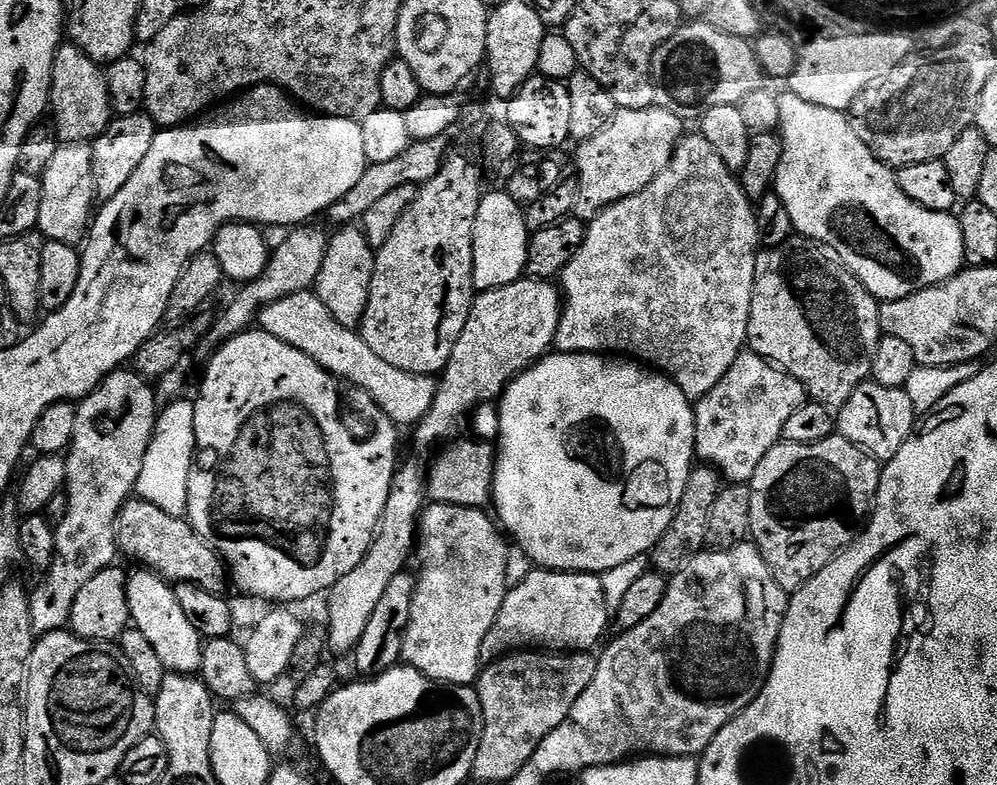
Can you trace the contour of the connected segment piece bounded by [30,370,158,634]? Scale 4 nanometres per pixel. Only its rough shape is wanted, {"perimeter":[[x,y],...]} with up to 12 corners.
{"perimeter":[[117,370],[76,404],[69,510],[30,592],[36,634],[113,567],[156,429],[156,392]]}

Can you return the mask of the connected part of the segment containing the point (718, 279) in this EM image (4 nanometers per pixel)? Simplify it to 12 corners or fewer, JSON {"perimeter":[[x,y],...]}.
{"perimeter":[[699,134],[599,212],[555,347],[695,402],[748,343],[753,201]]}

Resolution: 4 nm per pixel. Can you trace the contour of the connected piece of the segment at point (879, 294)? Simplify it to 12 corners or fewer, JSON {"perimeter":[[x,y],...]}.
{"perimeter":[[776,96],[775,195],[883,302],[965,267],[843,112]]}

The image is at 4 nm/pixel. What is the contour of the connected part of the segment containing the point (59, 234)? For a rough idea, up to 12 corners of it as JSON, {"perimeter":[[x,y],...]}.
{"perimeter":[[61,143],[37,229],[73,246],[94,216],[92,145]]}

